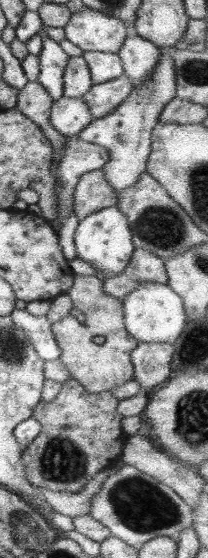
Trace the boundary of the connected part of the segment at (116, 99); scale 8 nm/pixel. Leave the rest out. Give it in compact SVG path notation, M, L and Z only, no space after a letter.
M122 75L102 84L93 84L81 99L88 104L92 118L98 119L114 112L130 96L132 90L132 80Z

